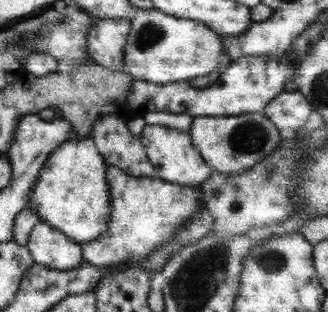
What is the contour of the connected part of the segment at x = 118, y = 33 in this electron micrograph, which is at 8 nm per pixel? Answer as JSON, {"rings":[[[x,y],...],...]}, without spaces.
{"rings":[[[94,19],[86,44],[88,56],[102,67],[124,71],[124,46],[130,27],[131,19]]]}

